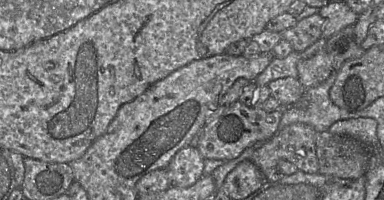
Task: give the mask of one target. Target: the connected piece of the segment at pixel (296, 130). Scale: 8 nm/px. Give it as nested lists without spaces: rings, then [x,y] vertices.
[[[294,123],[277,133],[253,153],[251,161],[261,171],[277,167],[281,160],[294,164],[299,171],[319,173],[316,154],[318,132],[307,124]]]

